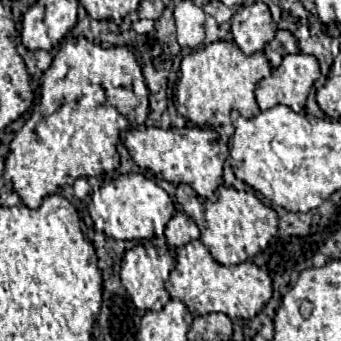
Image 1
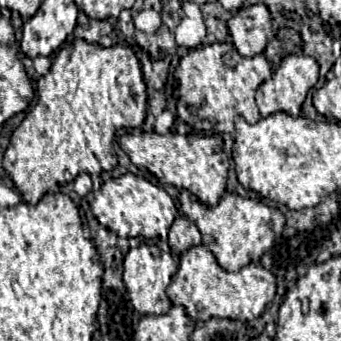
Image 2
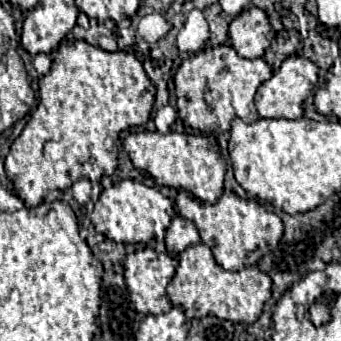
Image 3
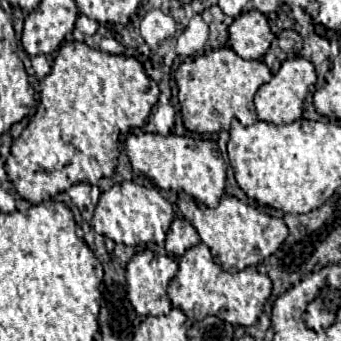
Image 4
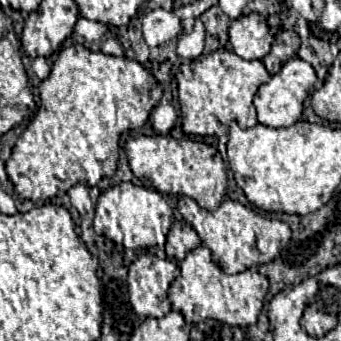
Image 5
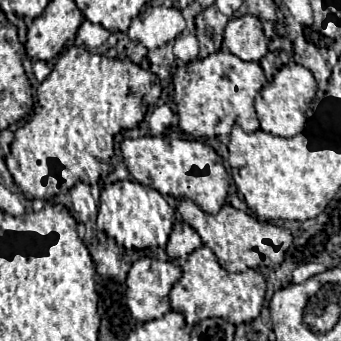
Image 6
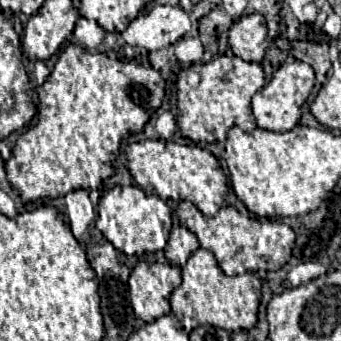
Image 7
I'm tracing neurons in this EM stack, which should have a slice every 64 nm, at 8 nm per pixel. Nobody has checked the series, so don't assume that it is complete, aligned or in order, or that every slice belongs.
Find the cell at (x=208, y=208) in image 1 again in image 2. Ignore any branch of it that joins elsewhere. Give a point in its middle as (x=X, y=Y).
(x=241, y=233)

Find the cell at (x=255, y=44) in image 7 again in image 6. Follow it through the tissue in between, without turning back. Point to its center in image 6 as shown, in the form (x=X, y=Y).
(x=245, y=39)

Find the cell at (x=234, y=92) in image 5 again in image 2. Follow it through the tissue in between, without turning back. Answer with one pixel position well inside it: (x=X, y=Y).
(x=216, y=83)

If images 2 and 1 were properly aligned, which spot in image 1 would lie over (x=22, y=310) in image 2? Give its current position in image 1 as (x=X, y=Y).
(x=18, y=312)

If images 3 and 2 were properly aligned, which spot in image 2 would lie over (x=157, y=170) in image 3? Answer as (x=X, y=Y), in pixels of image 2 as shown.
(x=158, y=171)

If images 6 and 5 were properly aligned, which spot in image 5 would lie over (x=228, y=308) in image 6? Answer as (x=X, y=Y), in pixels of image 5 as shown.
(x=224, y=313)

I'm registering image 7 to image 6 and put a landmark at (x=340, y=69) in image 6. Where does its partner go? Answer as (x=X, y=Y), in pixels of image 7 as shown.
(x=340, y=63)

